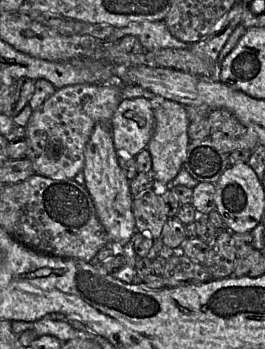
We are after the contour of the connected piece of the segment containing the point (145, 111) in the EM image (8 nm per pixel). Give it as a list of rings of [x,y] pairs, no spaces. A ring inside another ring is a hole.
[[[143,97],[122,99],[110,121],[118,156],[129,154],[136,157],[147,148],[154,125],[154,107],[150,100]]]

